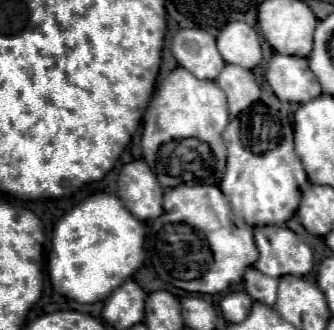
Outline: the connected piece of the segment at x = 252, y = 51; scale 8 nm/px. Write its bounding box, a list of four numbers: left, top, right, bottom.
[217,21,261,69]

